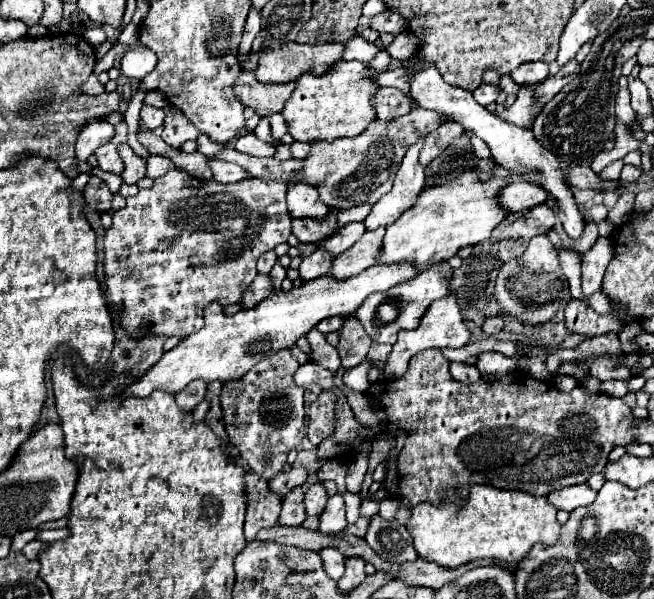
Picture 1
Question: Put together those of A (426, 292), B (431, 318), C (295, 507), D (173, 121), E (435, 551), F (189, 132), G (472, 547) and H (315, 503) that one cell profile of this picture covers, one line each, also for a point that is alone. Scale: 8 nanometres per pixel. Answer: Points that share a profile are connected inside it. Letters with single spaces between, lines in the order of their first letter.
A
B
C
D F
E G
H

